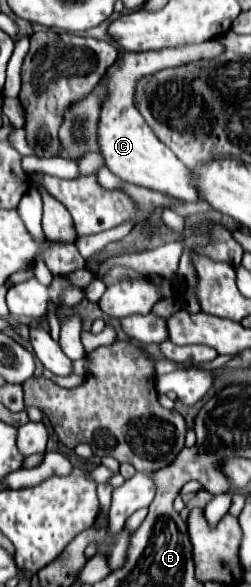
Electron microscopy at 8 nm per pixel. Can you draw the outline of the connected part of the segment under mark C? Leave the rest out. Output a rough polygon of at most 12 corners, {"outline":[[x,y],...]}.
{"outline":[[197,45],[121,53],[105,73],[97,145],[119,179],[197,203],[189,169],[133,103],[137,79],[213,59]]}

